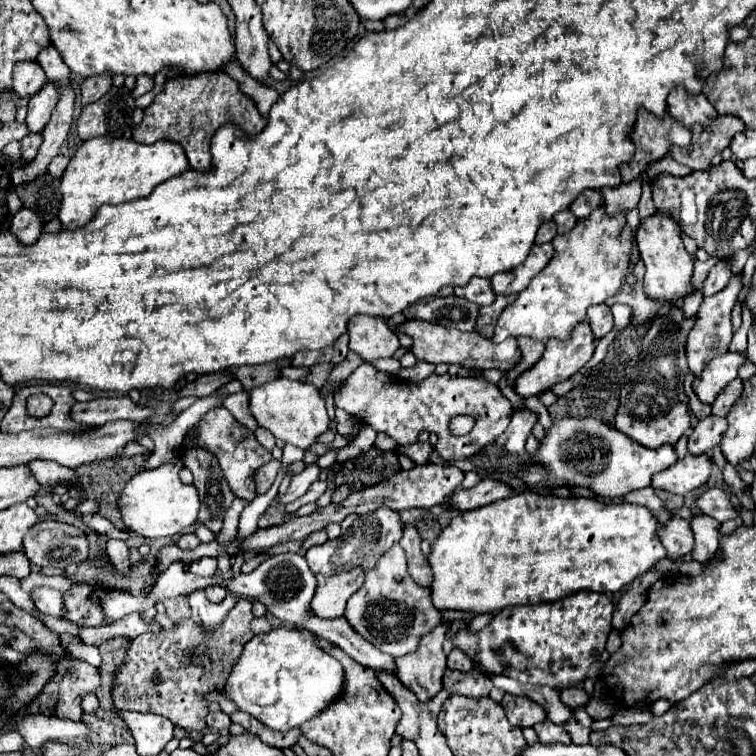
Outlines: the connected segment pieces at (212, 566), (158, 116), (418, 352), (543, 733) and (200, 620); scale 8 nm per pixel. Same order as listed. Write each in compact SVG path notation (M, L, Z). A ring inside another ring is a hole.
M204 557L204 559L198 559L190 565L190 571L200 575L200 577L210 577L216 573L216 561L212 557Z
M200 73L194 77L178 75L166 81L164 91L156 95L150 107L144 109L144 119L132 131L132 139L138 143L154 143L158 139L168 139L180 143L188 157L190 169L208 171L210 169L210 139L218 127L232 123L244 133L256 135L264 129L266 119L260 117L252 99L240 93L238 83L226 73Z
M408 319L402 325L398 325L398 333L404 333L408 337L412 337L412 353L420 359L420 361L428 361L428 363L460 363L462 367L476 367L476 369L500 369L500 371L508 371L510 367L514 367L520 359L520 349L516 345L514 339L506 339L500 345L494 345L490 339L478 335L476 331L466 333L466 331L458 331L458 329L446 329L442 325L430 325L426 321L416 321L416 319Z
M548 719L538 723L538 725L534 725L534 731L536 731L540 743L546 743L546 745L552 745L552 743L564 743L564 745L572 743L568 731L562 725L554 725Z
M202 589L188 595L188 603L192 607L192 621L206 629L208 633L214 633L214 629L220 629L230 609L236 605L236 597L228 593L228 597L222 603L210 603Z

